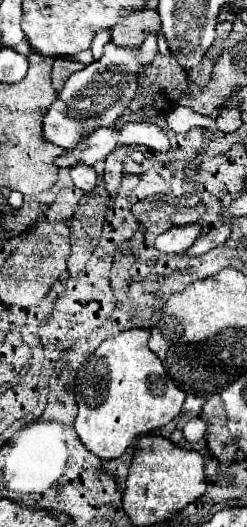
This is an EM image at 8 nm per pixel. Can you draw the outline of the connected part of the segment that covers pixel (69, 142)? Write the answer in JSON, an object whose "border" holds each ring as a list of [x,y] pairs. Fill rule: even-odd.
{"border":[[[148,34],[142,46],[138,46],[136,50],[108,44],[106,54],[98,62],[88,64],[86,68],[74,72],[66,80],[66,84],[58,92],[56,102],[48,108],[44,116],[42,122],[44,140],[52,142],[54,146],[72,148],[82,136],[88,136],[96,128],[112,126],[116,118],[122,116],[122,112],[128,108],[128,104],[136,94],[138,70],[142,68],[142,64],[150,62],[156,54],[158,54],[158,46],[154,34]]]}

